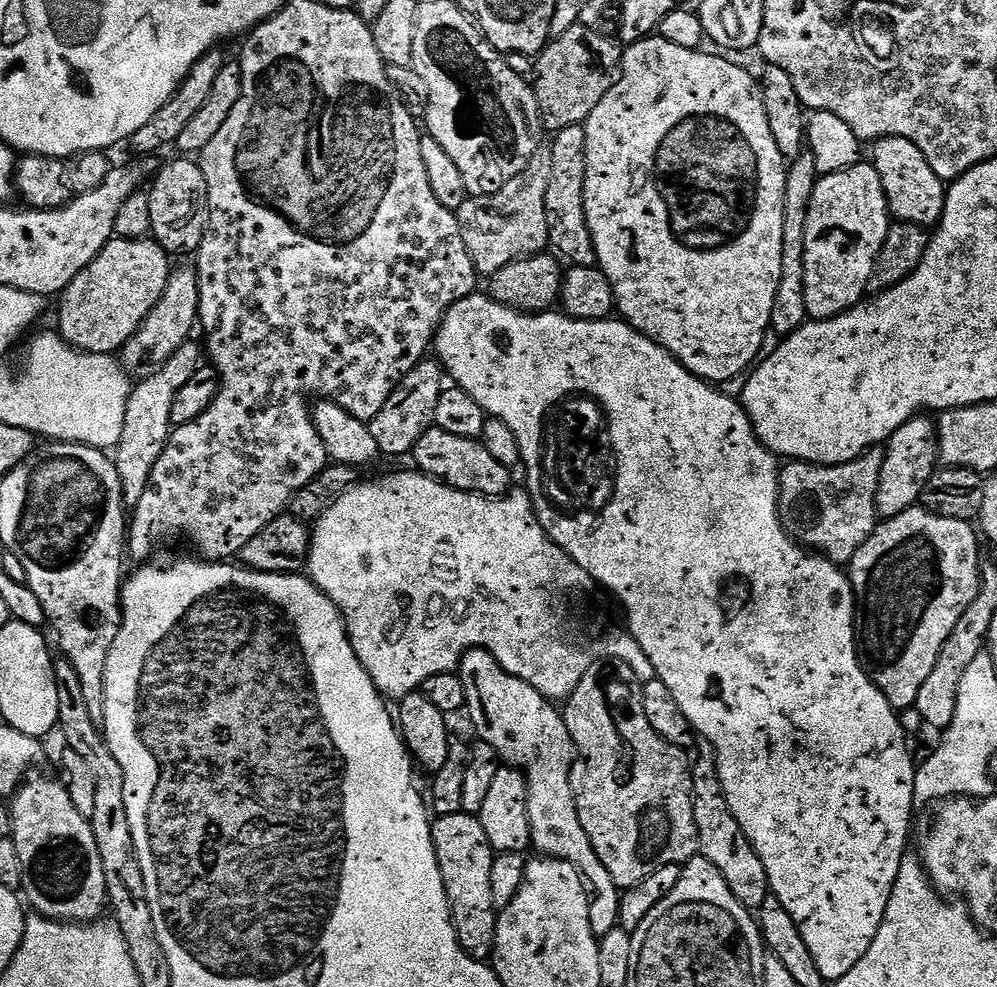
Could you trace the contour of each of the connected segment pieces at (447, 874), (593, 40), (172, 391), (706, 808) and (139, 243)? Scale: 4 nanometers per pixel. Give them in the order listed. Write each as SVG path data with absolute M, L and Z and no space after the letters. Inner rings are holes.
M461 810L432 820L432 841L458 942L466 954L487 961L494 950L498 915L490 894L490 866L494 855L490 838L486 838L486 830L482 830L479 815Z
M579 23L570 26L566 34L555 37L534 60L530 81L536 95L540 123L549 133L566 130L566 126L578 126L587 122L594 106L606 98L620 71L622 48L615 39L603 36L603 31L587 28Z
M189 338L182 346L178 346L178 350L174 350L172 357L160 368L147 373L141 379L144 381L133 387L126 402L126 422L122 422L122 438L114 449L114 463L122 482L125 509L135 510L138 506L138 498L142 498L142 493L146 490L150 474L154 470L154 462L162 458L162 450L166 450L168 439L172 436L171 410L174 398L201 366L201 345L199 348L195 339Z
M701 739L698 744L700 757L695 757L692 769L692 805L694 806L694 822L700 839L699 855L705 856L726 878L726 886L730 886L730 894L738 898L740 905L749 910L763 908L770 895L766 866L762 866L762 858L754 850L754 846L742 834L742 826L738 826L738 818L730 810L724 797L720 775L716 769L716 751L710 741Z
M113 238L107 246L90 262L82 274L78 274L66 286L60 300L60 325L58 331L71 348L80 352L94 354L116 354L123 349L125 342L142 326L142 322L158 306L162 294L166 290L170 257L157 240L145 238L142 240L122 240Z

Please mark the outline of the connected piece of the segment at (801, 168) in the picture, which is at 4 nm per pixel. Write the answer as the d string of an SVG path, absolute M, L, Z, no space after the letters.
M803 151L799 156L795 157L787 165L788 173L786 174L786 198L784 199L784 217L782 218L782 278L778 282L778 294L774 294L774 310L772 311L772 323L770 325L771 331L777 337L783 338L789 336L794 330L798 330L809 319L808 311L804 309L806 306L806 290L804 289L804 251L806 250L806 214L810 210L810 198L814 194L814 186L818 179L818 173L814 166L814 154L810 151Z

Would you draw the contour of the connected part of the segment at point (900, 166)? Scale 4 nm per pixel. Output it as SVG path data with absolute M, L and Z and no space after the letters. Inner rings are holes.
M884 136L881 140L871 141L870 148L870 163L882 178L882 190L886 194L889 213L902 224L939 224L944 209L946 184L938 178L938 174L934 174L930 162L926 162L926 154L922 154L914 142L897 136Z

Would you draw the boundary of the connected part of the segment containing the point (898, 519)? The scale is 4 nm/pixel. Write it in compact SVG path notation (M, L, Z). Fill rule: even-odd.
M923 506L907 508L902 514L877 523L868 541L854 554L850 579L858 609L860 663L894 709L915 705L918 690L922 690L922 682L926 682L930 670L934 670L934 662L938 662L946 638L950 638L954 626L958 626L958 618L966 614L966 606L978 598L981 541L977 529L972 527L969 521L939 516Z

